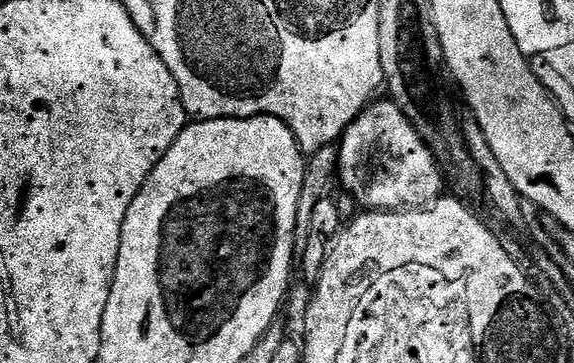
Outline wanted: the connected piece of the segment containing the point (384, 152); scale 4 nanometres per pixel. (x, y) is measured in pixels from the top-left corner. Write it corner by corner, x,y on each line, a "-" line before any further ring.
385,99
385,101
374,100
358,117
356,117
348,127
345,128
345,134
341,136
339,142
339,185
340,188
345,188
355,200
361,204
360,208
365,211
374,210
407,210
407,209
420,209
422,207
429,207
442,196
443,190
443,174
439,168
437,161
434,160
434,155
430,146
426,144
424,138
421,137
416,127
405,117
404,111
397,106
396,102
392,99

